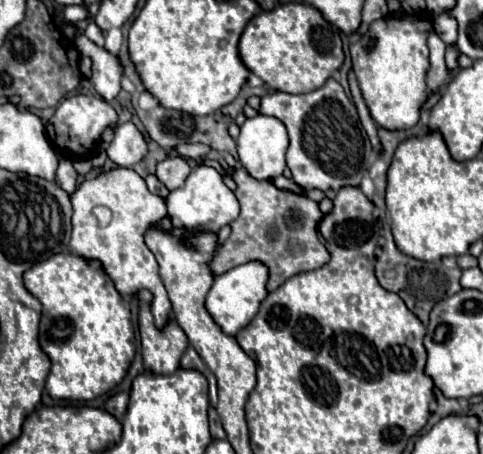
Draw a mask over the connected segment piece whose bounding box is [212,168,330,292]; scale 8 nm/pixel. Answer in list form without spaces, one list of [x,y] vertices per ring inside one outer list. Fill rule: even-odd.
[[[228,168],[228,172],[238,186],[234,194],[240,202],[240,216],[232,222],[230,238],[222,244],[216,260],[212,260],[214,276],[248,260],[260,260],[268,264],[268,292],[272,292],[288,278],[316,270],[330,260],[328,250],[318,238],[318,222],[322,220],[322,212],[314,200],[306,198],[304,194],[278,190],[268,180],[260,182],[244,168]]]

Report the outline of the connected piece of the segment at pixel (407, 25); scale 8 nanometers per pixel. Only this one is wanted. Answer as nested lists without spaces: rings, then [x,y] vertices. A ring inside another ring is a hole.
[[[384,16],[370,24],[368,34],[350,46],[354,72],[360,90],[378,126],[388,130],[412,128],[420,120],[420,104],[426,100],[426,70],[428,46],[426,38],[432,32],[432,22],[426,16]],[[376,38],[374,50],[366,52],[366,42]]]

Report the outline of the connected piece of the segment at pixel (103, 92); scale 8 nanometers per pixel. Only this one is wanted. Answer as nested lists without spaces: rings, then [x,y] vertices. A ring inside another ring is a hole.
[[[84,34],[76,40],[76,48],[82,56],[88,56],[92,60],[92,84],[96,92],[106,100],[114,100],[120,92],[120,80],[124,74],[124,66],[116,54],[110,54],[108,50],[96,46],[92,40],[88,40]]]

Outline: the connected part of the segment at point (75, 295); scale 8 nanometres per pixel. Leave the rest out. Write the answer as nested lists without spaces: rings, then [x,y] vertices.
[[[54,254],[24,272],[24,286],[42,302],[40,346],[52,362],[52,372],[46,380],[48,394],[54,400],[92,400],[114,388],[134,360],[134,328],[130,322],[130,310],[104,266],[98,260],[88,260],[76,254]]]

